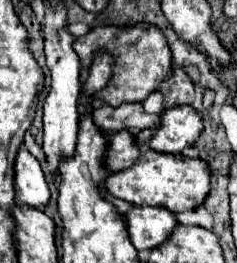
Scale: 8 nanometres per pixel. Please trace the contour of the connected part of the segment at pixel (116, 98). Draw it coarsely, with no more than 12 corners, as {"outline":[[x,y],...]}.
{"outline":[[93,27],[75,43],[83,67],[111,51],[117,69],[97,95],[145,101],[173,75],[159,27]]}

